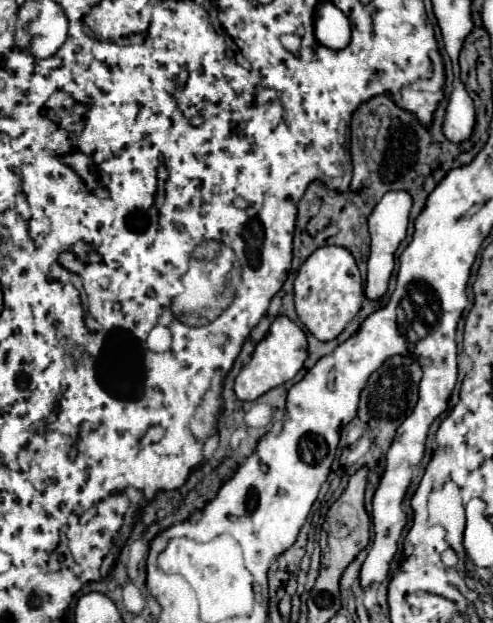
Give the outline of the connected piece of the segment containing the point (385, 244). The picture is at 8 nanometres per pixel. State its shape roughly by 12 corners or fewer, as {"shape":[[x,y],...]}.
{"shape":[[389,191],[369,217],[369,299],[387,291],[413,199]]}

